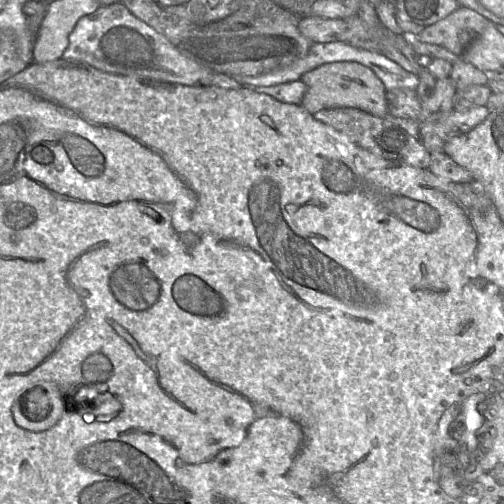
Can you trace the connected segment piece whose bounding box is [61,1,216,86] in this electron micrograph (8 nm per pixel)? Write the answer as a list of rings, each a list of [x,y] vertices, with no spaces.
[[[120,1],[99,6],[93,13],[81,17],[69,35],[69,45],[61,58],[85,63],[108,73],[141,76],[187,86],[201,86],[204,76],[216,72],[185,55]]]

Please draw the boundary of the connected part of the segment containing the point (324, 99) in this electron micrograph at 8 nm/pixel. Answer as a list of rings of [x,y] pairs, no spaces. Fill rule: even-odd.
[[[350,61],[330,62],[303,74],[300,79],[307,86],[301,105],[311,114],[322,109],[356,108],[376,117],[389,117],[387,90],[383,82],[362,64]]]

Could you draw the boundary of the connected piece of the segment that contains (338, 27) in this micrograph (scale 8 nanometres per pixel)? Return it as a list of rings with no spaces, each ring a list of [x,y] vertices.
[[[310,15],[299,19],[298,28],[313,43],[325,43],[338,41],[338,36],[346,29],[346,23],[344,19]]]

